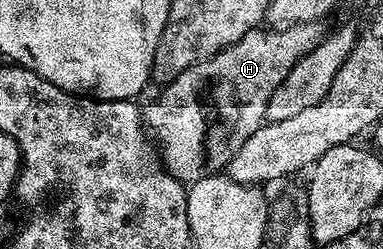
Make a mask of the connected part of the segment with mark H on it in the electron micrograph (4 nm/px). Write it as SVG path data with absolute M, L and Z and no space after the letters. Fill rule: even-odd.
M317 21L315 23L295 23L289 27L268 29L272 31L264 31L265 29L245 31L241 39L229 42L229 47L222 48L217 55L212 55L208 60L205 58L203 61L190 65L185 71L178 73L178 77L174 77L170 82L163 84L157 101L149 107L143 108L142 114L145 128L150 132L155 146L158 148L158 155L162 160L164 170L170 172L174 178L179 179L185 185L197 183L199 179L205 179L208 175L223 172L228 166L230 157L234 157L234 153L238 153L238 149L242 149L242 145L250 137L250 133L254 133L258 128L264 126L268 114L268 102L270 97L274 97L274 89L278 89L278 85L282 85L282 81L286 81L286 77L292 72L294 65L299 59L306 57L306 53L313 51L326 38L326 27L324 31L324 26L323 22Z

